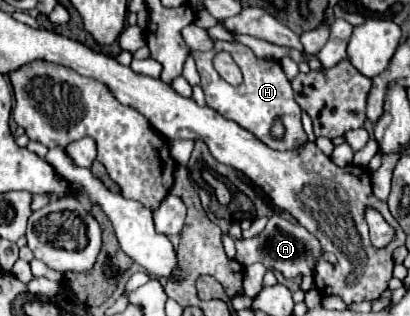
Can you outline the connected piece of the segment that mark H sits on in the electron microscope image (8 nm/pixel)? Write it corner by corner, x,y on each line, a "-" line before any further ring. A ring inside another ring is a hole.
216,41
212,51
206,51
206,53
192,51
192,55
194,55
196,65
198,65
198,73
200,73
200,79
202,79
202,89
204,89
204,95
206,95
206,103
212,109
216,109
224,117
236,121
240,127
244,127
246,131
256,135
262,143
266,143
272,149
288,151
288,149
296,149
296,147
300,147
302,143
308,141
306,133
302,129
302,123
300,123
300,107
294,101
294,91
292,91
290,81
284,75
278,61
258,59
246,45
242,45
242,43
224,43
224,41
-
220,51
228,51
232,55
232,59
236,61
236,65
240,67
240,71
242,71
242,83
240,85
234,87
234,85
226,83
218,75
218,71
214,69
212,59
-
276,119
280,119
282,125
284,125
282,139
276,139
270,133

